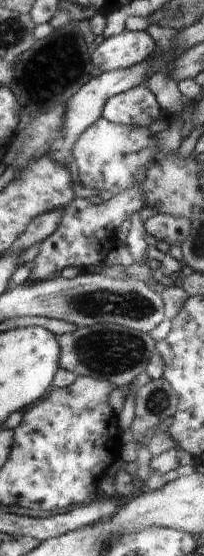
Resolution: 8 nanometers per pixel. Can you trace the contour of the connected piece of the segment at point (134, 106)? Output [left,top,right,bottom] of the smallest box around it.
[102,85,161,128]

